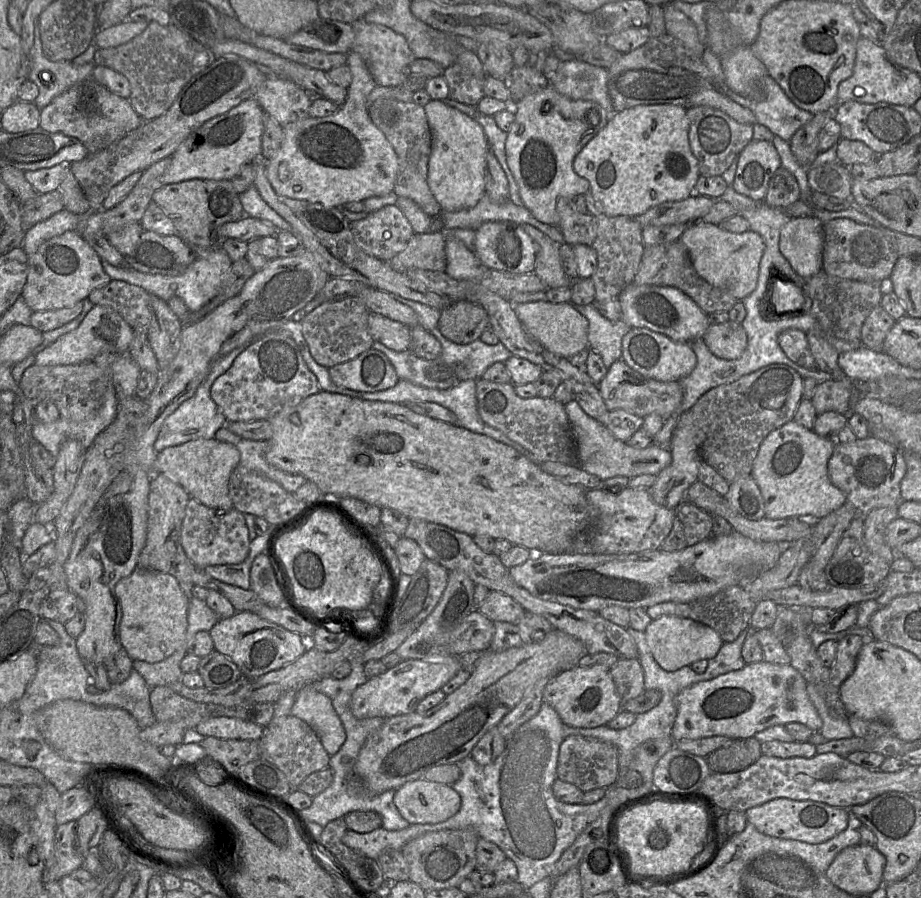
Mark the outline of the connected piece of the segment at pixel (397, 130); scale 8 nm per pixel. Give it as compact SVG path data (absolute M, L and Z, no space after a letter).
M377 98L369 103L367 111L373 124L384 133L398 156L399 170L394 186L396 195L413 200L432 218L446 212L432 194L427 183L432 135L424 107L412 101L403 102L394 98Z

